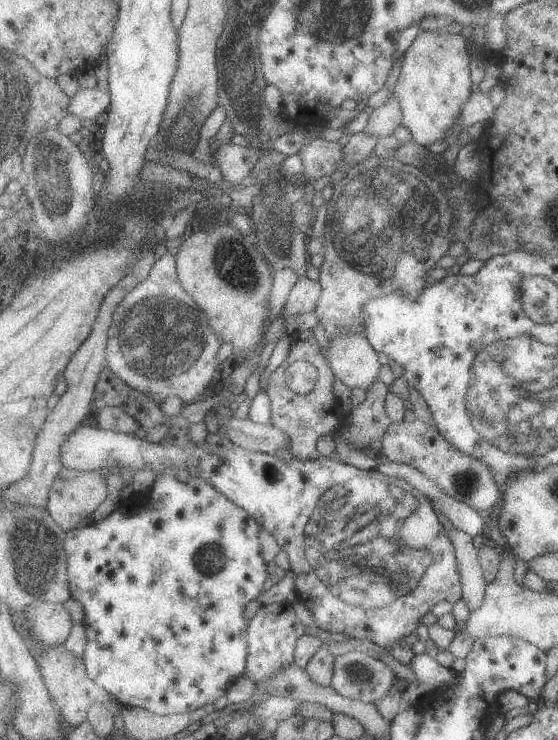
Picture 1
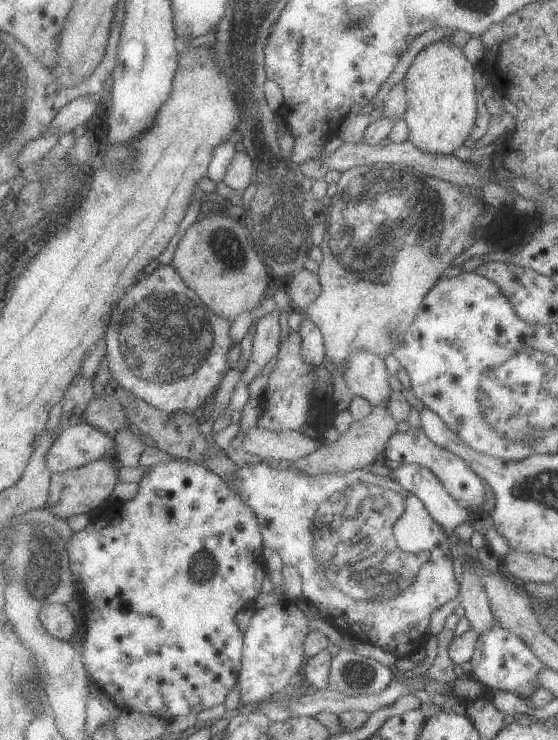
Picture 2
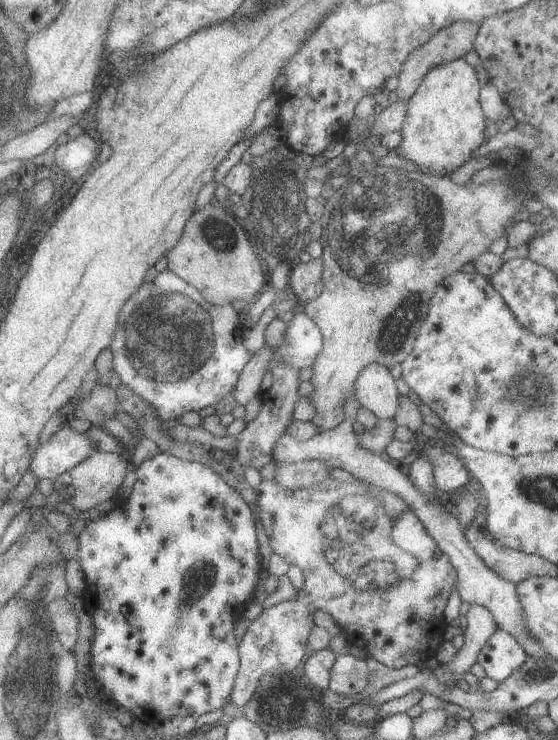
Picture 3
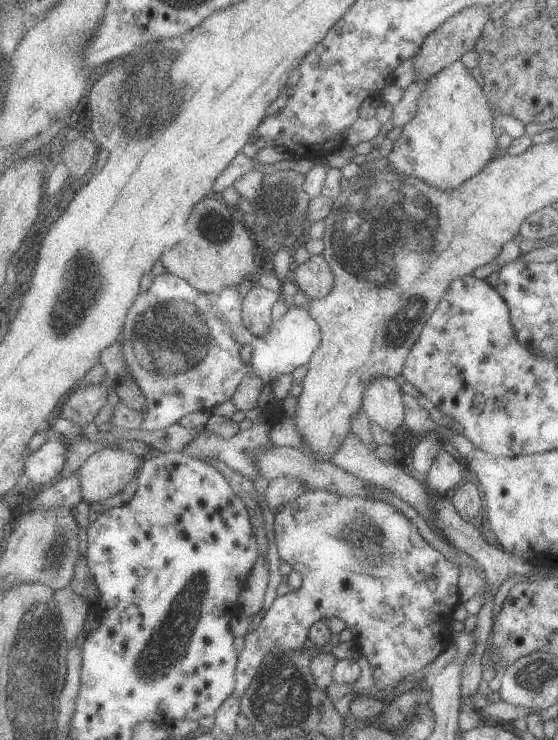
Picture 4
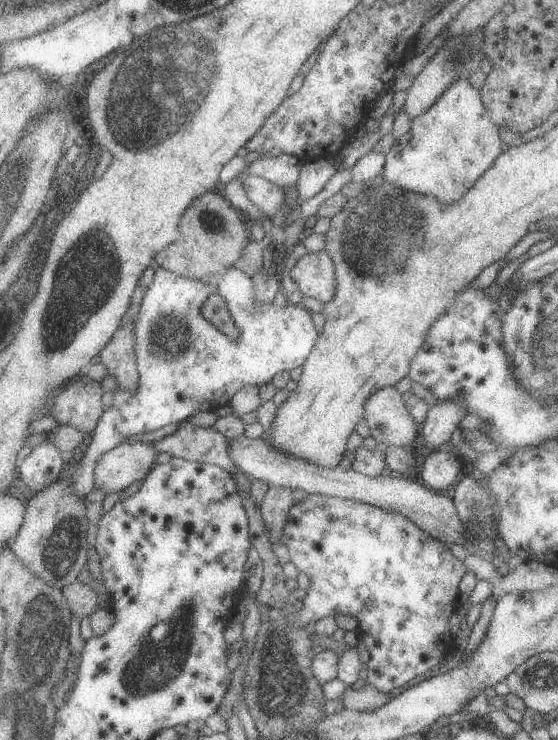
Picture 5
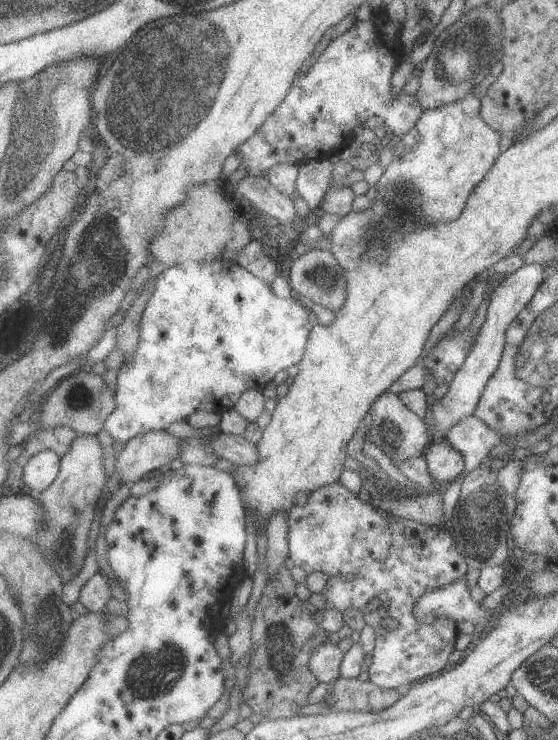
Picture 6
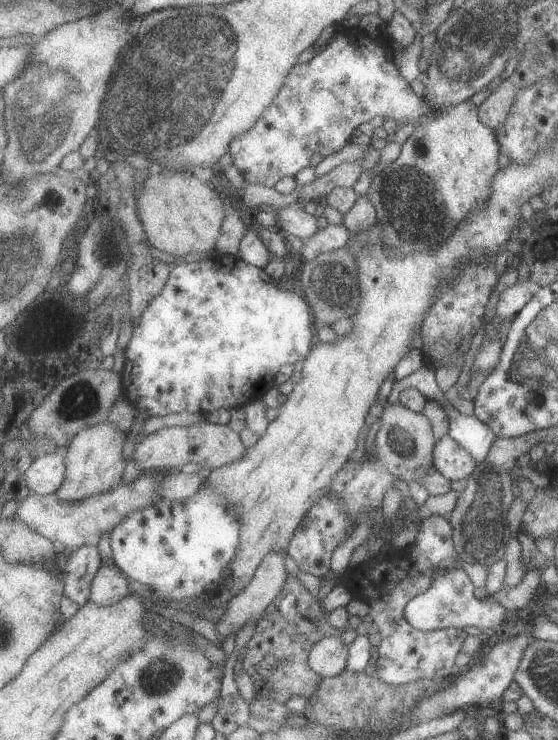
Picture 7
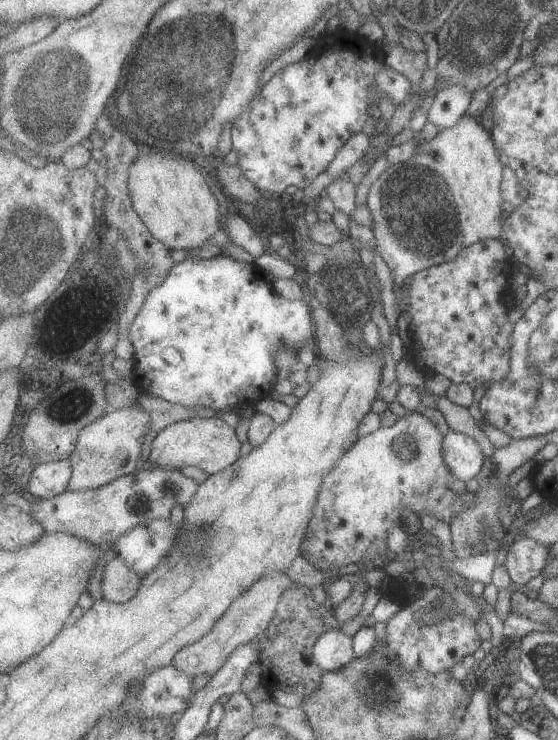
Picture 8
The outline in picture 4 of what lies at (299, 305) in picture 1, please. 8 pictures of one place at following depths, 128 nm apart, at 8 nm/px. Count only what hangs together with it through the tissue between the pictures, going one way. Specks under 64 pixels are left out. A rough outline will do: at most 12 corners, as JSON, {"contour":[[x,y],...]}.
{"contour":[[324,255],[293,266],[291,279],[312,300],[335,288]]}

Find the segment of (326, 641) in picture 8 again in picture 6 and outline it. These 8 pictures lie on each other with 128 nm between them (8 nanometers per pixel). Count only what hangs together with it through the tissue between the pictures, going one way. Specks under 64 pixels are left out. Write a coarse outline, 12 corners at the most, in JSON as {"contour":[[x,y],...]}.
{"contour":[[321,643],[310,667],[321,683],[342,676],[345,653],[337,644]]}

